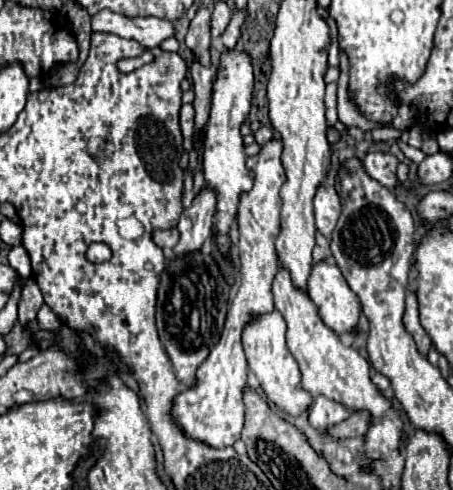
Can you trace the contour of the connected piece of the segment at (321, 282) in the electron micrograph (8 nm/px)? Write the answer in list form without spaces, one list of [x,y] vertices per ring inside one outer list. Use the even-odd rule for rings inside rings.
[[[327,262],[315,264],[307,282],[307,294],[315,304],[319,304],[321,320],[335,334],[343,336],[355,332],[361,306],[337,266]]]

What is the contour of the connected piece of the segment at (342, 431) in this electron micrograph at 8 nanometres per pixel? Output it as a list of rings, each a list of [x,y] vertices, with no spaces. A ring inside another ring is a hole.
[[[361,410],[361,412],[353,412],[347,420],[343,420],[341,424],[333,426],[329,432],[343,440],[343,438],[353,438],[353,436],[363,436],[371,426],[371,414],[367,410]]]

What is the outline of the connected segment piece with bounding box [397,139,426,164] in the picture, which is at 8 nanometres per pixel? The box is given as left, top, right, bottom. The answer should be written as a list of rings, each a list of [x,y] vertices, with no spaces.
[[[397,139],[397,143],[405,156],[417,164],[422,162],[426,157],[426,155],[420,149],[409,146],[408,144],[403,143],[400,139]]]

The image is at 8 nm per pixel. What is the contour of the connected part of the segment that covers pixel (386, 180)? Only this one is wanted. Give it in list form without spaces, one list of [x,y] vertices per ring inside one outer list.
[[[369,152],[363,160],[363,166],[371,178],[381,182],[385,188],[393,190],[397,184],[397,166],[399,158],[389,152]]]

